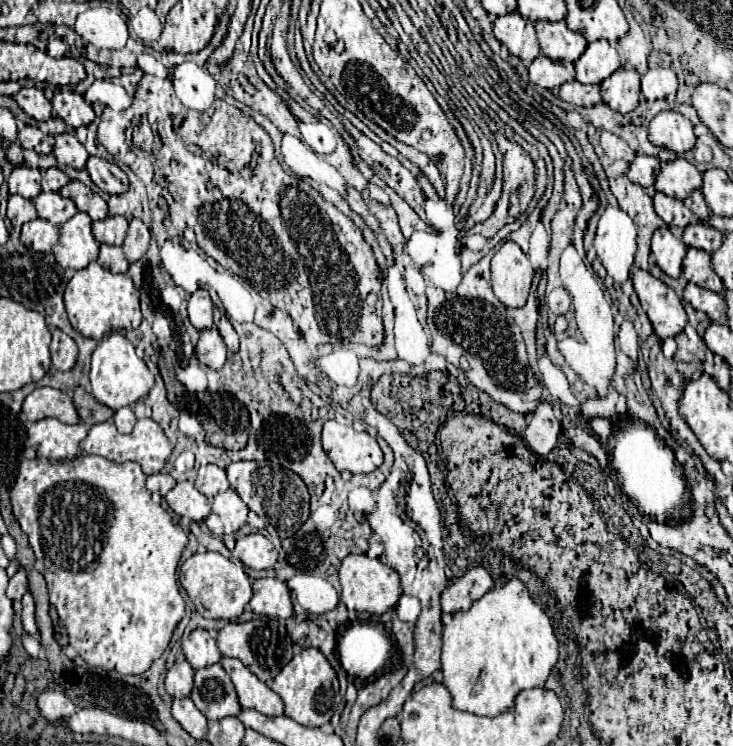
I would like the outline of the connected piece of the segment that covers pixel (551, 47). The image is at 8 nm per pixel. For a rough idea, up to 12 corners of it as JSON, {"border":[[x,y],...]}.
{"border":[[564,20],[536,22],[542,54],[576,62],[588,46]]}

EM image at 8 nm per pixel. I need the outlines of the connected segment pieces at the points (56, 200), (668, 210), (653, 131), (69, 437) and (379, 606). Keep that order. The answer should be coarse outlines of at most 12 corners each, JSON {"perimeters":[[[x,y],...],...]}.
{"perimeters":[[[58,192],[34,198],[38,218],[62,226],[76,214]],[[654,194],[654,210],[670,228],[694,220],[682,200]],[[676,112],[656,114],[648,140],[676,152],[692,150],[690,120]],[[44,418],[28,428],[32,448],[50,460],[78,454],[84,424]],[[366,554],[340,566],[348,610],[384,614],[402,596],[394,568]]]}

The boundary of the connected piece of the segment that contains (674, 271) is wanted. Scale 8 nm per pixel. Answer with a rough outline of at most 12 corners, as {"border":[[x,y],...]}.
{"border":[[670,228],[652,236],[652,254],[672,278],[682,272],[686,244]]}

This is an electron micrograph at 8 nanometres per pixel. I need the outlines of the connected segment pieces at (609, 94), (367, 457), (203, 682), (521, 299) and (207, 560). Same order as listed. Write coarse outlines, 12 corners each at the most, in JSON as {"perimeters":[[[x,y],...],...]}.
{"perimeters":[[[620,68],[602,82],[602,100],[632,112],[640,98],[640,74]],[[324,422],[322,448],[340,472],[366,474],[384,460],[376,438]],[[220,664],[196,670],[190,698],[208,720],[242,712]],[[514,242],[492,256],[492,288],[508,308],[526,304],[534,268]],[[194,554],[180,584],[204,618],[236,620],[252,596],[244,566]]]}

